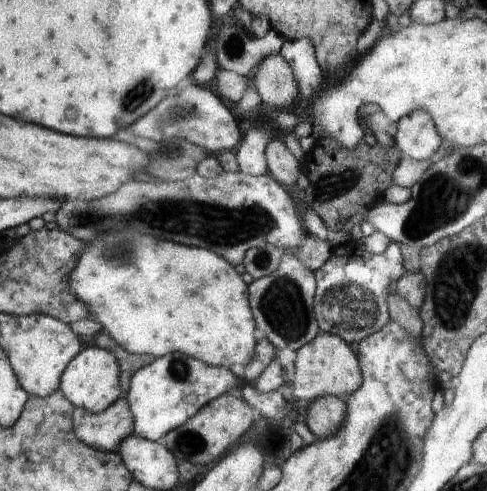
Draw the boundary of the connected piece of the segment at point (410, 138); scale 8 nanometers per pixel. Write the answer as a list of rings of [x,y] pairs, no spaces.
[[[424,110],[412,112],[410,116],[401,118],[396,130],[393,140],[399,148],[397,153],[410,156],[418,162],[430,158],[442,144],[434,120]]]

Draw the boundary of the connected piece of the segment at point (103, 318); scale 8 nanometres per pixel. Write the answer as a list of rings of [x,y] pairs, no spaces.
[[[100,232],[100,237],[91,239],[82,254],[78,256],[78,262],[74,264],[68,284],[72,288],[72,294],[86,304],[90,310],[90,318],[102,325],[102,330],[108,333],[126,352],[132,354],[147,354],[155,357],[169,355],[168,352],[182,352],[192,358],[198,358],[204,364],[222,368],[232,368],[236,364],[245,366],[254,358],[257,341],[254,337],[254,329],[257,327],[250,308],[248,286],[242,281],[241,275],[235,269],[235,266],[222,258],[216,256],[214,252],[202,250],[202,248],[188,248],[185,244],[178,244],[172,241],[160,242],[160,238],[154,236],[144,236],[144,234],[132,234],[132,232],[122,232],[122,234],[112,234],[112,232]]]

